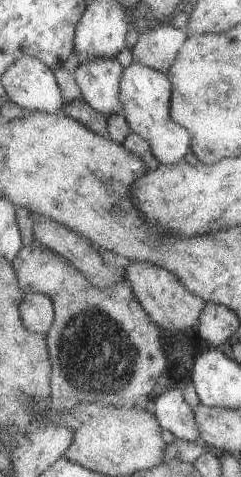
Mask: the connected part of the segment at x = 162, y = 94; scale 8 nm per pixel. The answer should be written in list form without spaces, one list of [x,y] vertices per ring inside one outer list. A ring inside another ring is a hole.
[[[134,61],[123,71],[120,92],[124,104],[123,114],[131,125],[132,131],[144,136],[144,139],[150,142],[154,155],[162,164],[169,166],[184,161],[184,155],[192,152],[191,131],[172,119],[172,94],[171,79],[164,72]]]

